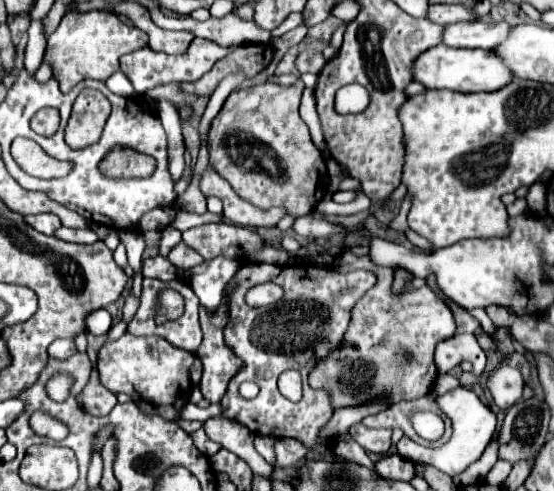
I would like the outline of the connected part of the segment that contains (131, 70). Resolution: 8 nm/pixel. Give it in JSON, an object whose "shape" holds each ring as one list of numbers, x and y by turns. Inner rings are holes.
{"shape":[[195,37,189,45,189,49,185,53,179,53,179,55,167,55,167,53,157,53,149,47,143,47,135,53,129,53,129,55,123,55,121,57,121,71,127,75,127,79,131,81,133,89,137,95,145,95,149,89,157,87,157,85,165,85,165,83,171,83,171,81,197,81,203,73,207,73,215,61,223,59,227,53,231,53,231,49,225,49,225,47,219,47,217,43,209,41,209,39,199,39]]}

